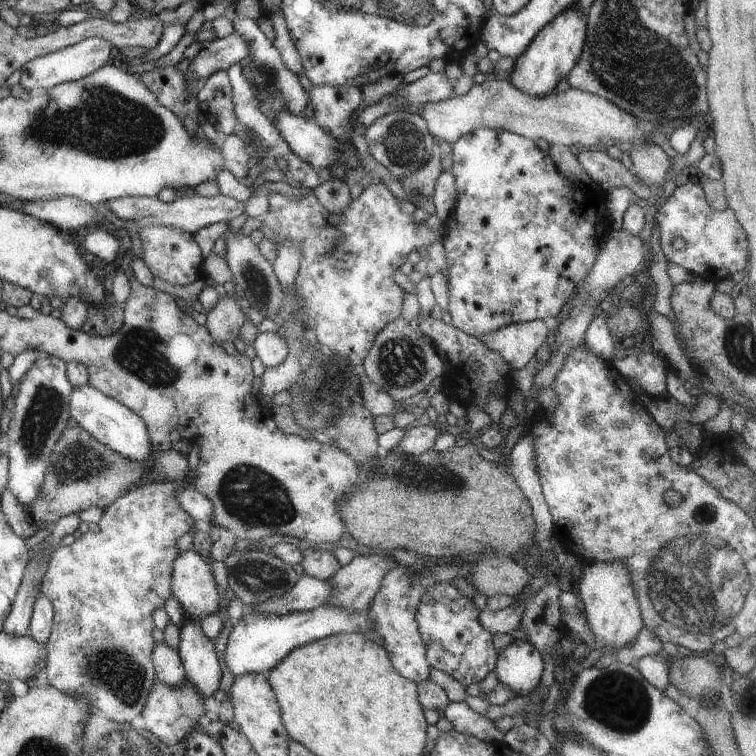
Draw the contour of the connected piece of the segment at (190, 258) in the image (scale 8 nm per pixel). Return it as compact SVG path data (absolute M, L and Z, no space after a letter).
M159 225L142 226L137 232L141 242L141 260L152 274L152 278L159 278L171 286L185 286L202 275L203 258L193 239L194 234Z

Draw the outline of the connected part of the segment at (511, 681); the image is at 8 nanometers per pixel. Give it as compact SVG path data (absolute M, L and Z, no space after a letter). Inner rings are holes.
M515 639L496 652L493 671L497 683L515 694L526 695L534 690L540 684L542 670L542 654L523 639Z

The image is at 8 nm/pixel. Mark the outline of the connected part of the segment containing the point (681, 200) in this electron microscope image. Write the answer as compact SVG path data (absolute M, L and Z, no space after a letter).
M688 181L676 186L665 202L657 208L654 220L659 234L659 245L667 261L674 262L696 277L703 277L714 284L721 279L731 277L734 272L746 271L745 264L749 254L746 232L729 207L720 212L709 208L699 183Z

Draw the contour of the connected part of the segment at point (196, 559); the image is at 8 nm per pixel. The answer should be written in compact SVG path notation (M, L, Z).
M180 551L173 560L171 568L171 594L179 602L183 610L183 617L200 621L207 614L217 613L219 610L219 592L213 579L211 566L195 551Z

